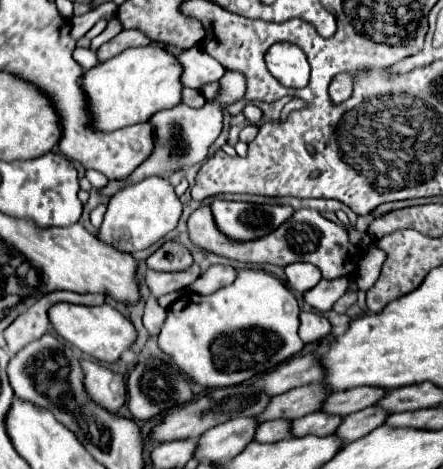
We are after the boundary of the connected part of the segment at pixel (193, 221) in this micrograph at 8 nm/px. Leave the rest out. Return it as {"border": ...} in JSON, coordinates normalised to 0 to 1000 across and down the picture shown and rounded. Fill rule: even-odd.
{"border":[[[454,439],[445,443],[427,473],[427,507],[431,516],[467,537],[521,550],[521,554],[540,554],[540,559],[580,559],[580,563],[621,563],[621,567],[648,567],[661,559],[702,559],[711,563],[725,580],[734,597],[756,597],[770,588],[801,588],[806,580],[806,559],[815,550],[815,533],[810,525],[788,516],[788,499],[774,482],[738,469],[734,461],[725,461],[716,448],[702,443],[679,443],[670,448],[648,473],[639,473],[621,495],[585,507],[585,512],[567,512],[567,516],[535,516],[521,512],[517,503],[503,503],[490,486],[485,486],[485,469],[481,469],[481,452],[472,439]]]}

